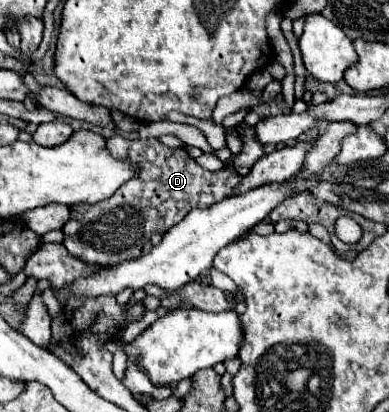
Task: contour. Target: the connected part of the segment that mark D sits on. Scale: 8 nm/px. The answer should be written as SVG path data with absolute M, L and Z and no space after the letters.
M112 136L106 140L108 150L112 156L130 158L134 164L140 166L138 178L122 184L110 198L98 204L76 204L72 208L90 208L88 220L74 220L70 218L64 232L64 246L68 252L80 260L100 266L116 266L124 260L138 258L142 254L142 246L152 236L152 222L154 230L160 218L160 234L168 232L170 226L178 224L192 208L208 208L214 202L220 202L224 196L240 184L242 176L236 174L232 166L226 166L218 172L208 172L196 164L188 156L184 148L174 150L160 144L156 138L148 140L128 140L122 136Z

